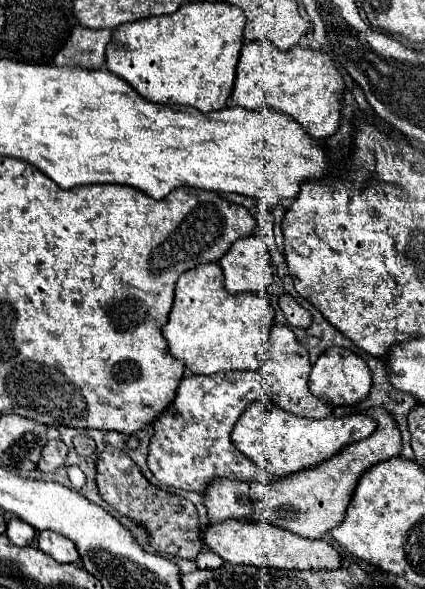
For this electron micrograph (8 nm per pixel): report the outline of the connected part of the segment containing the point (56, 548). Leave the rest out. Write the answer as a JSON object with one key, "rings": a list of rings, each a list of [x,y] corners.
{"rings":[[[41,530],[37,534],[37,542],[39,542],[39,548],[47,552],[49,556],[53,556],[57,562],[77,562],[79,560],[79,552],[75,544],[59,532]]]}

